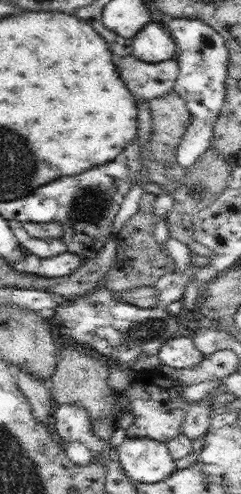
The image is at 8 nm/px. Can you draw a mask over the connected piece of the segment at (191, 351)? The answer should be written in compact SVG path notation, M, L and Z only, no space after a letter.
M187 336L167 339L165 344L162 344L157 356L162 364L175 366L182 371L193 370L205 358L197 351L192 338Z

